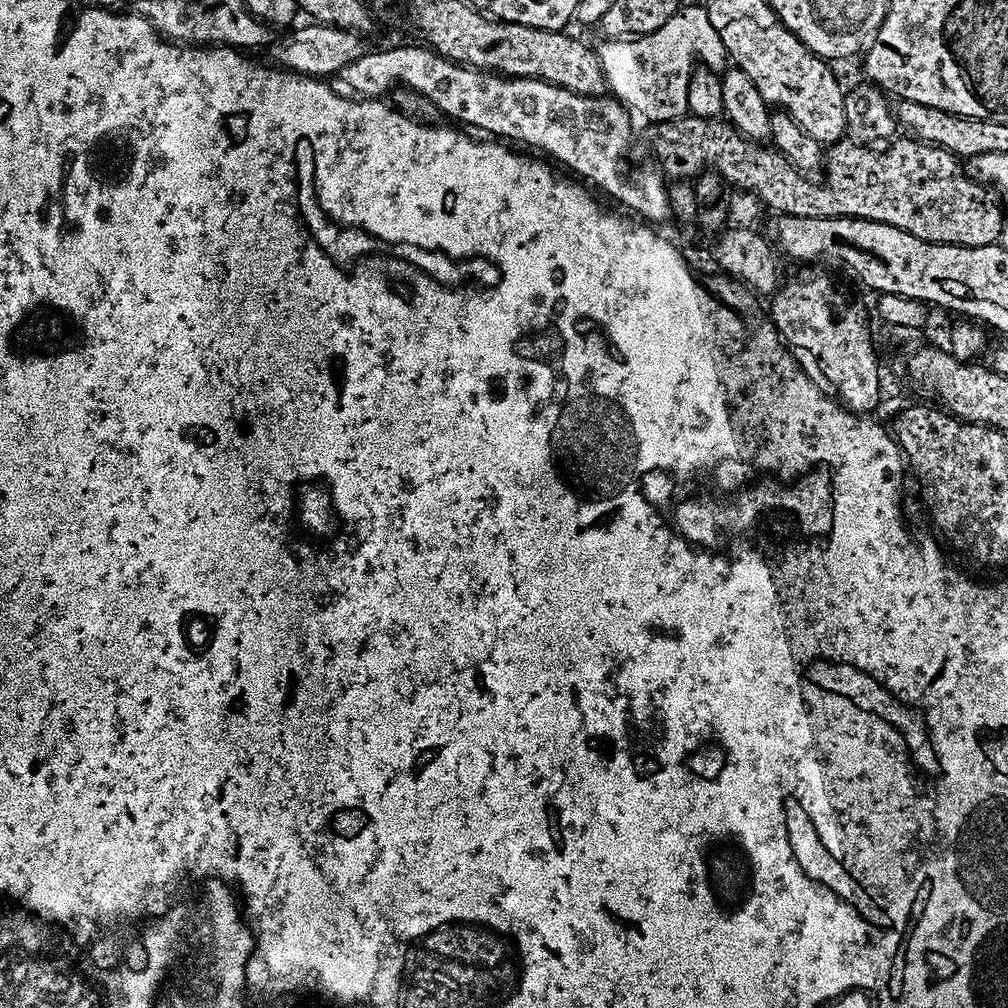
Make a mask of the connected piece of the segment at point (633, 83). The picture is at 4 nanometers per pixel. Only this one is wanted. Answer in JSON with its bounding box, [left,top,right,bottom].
[598,6,726,122]

